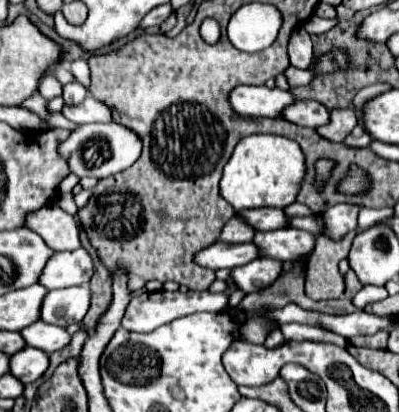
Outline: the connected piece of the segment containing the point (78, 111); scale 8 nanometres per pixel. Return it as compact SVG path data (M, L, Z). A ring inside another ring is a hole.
M90 94L78 104L78 106L68 106L64 104L62 108L62 114L74 122L74 124L86 124L86 122L112 122L112 116L110 116L110 110L94 100Z

